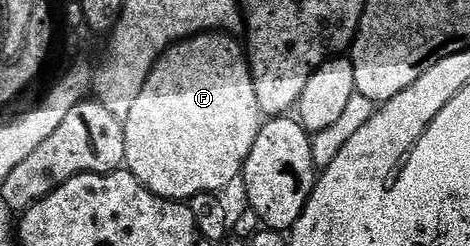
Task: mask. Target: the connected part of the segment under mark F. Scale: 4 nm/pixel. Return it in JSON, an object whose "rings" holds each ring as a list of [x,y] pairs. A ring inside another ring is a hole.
{"rings":[[[213,31],[210,33],[198,33],[194,37],[186,37],[183,41],[177,41],[175,45],[169,45],[168,50],[156,60],[156,66],[150,71],[142,91],[138,91],[138,99],[135,100],[133,109],[124,121],[124,138],[126,139],[127,172],[133,173],[151,193],[158,197],[167,197],[181,203],[199,196],[200,194],[219,194],[219,189],[224,189],[232,180],[239,178],[244,171],[244,164],[248,158],[250,143],[258,139],[258,131],[262,124],[262,114],[258,107],[258,95],[254,95],[254,79],[248,68],[248,54],[245,46],[240,45],[235,36]]]}

